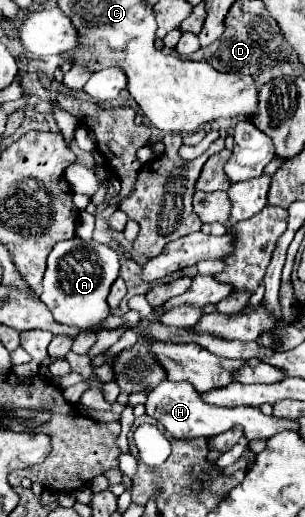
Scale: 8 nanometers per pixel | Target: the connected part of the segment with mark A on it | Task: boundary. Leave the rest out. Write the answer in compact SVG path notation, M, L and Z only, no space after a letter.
M79 237L59 241L47 259L47 271L43 277L41 301L53 313L53 319L67 327L89 329L101 323L111 309L107 305L107 295L111 283L119 275L119 255L111 247L97 241L83 241Z

